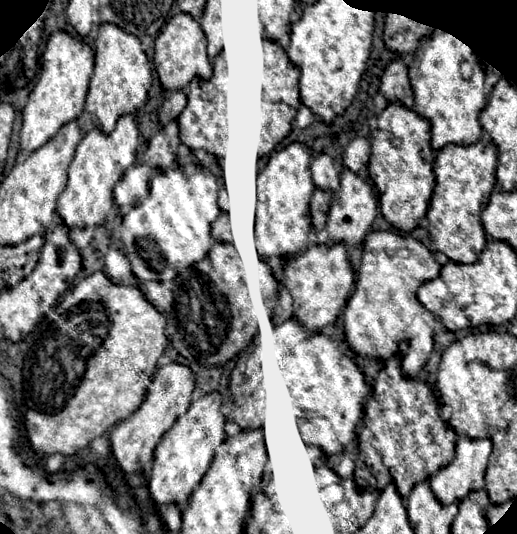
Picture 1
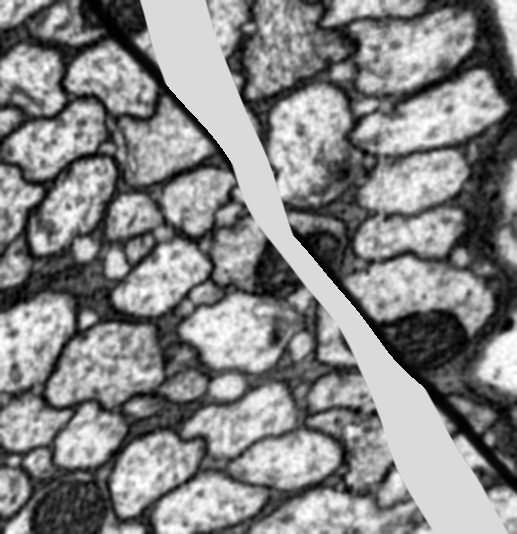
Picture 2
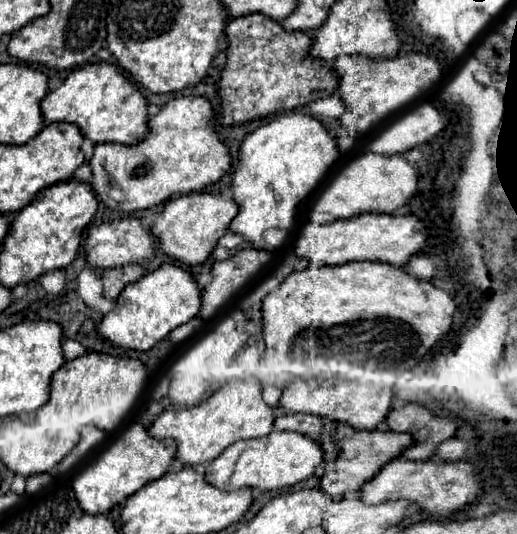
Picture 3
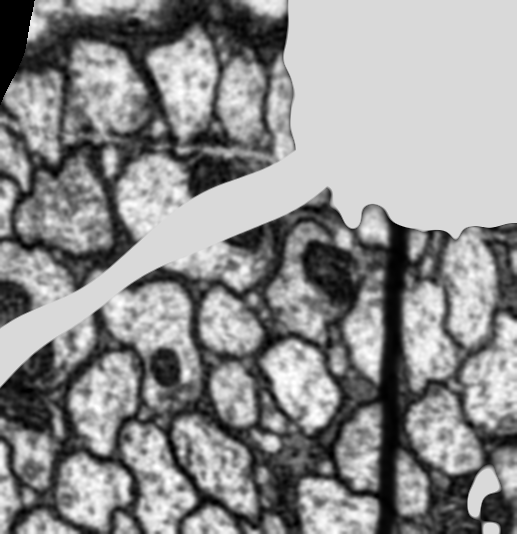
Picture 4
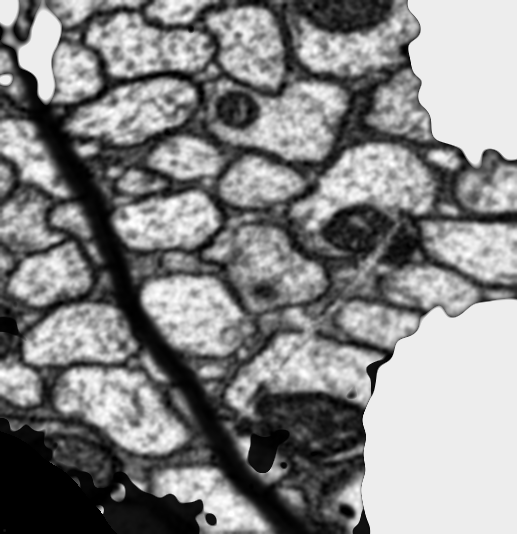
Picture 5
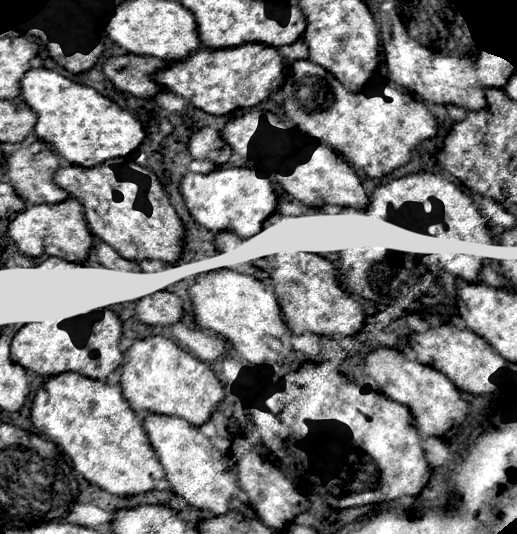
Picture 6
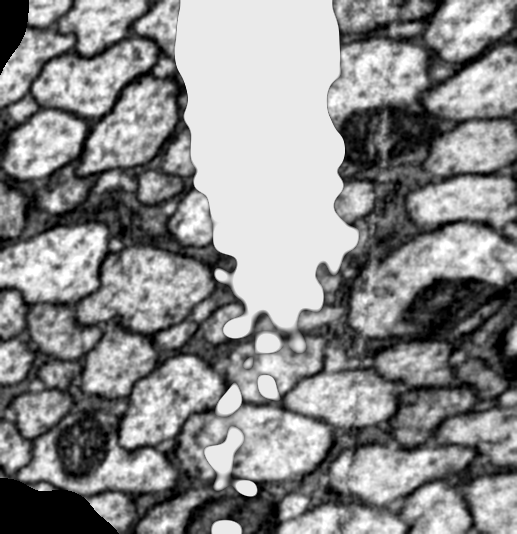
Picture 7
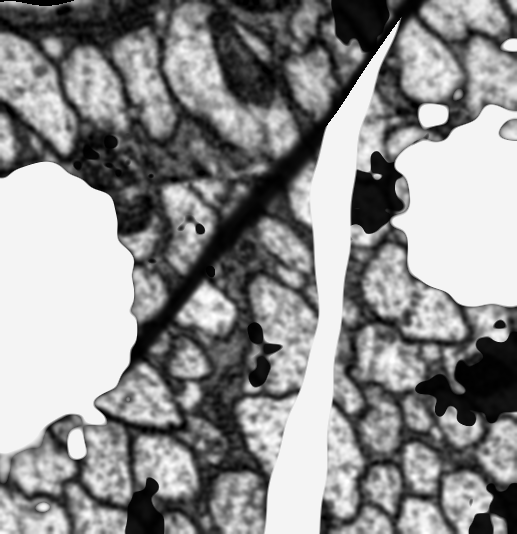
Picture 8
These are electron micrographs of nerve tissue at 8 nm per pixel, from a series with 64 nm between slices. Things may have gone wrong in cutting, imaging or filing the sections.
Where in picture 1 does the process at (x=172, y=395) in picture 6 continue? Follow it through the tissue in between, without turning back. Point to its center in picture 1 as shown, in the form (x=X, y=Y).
(x=98, y=161)

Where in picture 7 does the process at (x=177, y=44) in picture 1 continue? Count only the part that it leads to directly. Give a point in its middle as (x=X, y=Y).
(x=122, y=357)

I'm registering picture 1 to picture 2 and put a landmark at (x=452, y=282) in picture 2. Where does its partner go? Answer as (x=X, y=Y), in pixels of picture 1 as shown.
(x=80, y=436)

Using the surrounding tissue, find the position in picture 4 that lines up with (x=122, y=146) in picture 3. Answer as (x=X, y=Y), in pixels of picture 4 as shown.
(x=146, y=386)

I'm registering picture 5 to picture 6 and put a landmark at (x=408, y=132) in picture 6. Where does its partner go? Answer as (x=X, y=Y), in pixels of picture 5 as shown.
(x=345, y=115)

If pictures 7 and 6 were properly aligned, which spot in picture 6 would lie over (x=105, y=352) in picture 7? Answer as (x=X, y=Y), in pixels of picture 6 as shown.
(x=62, y=218)

